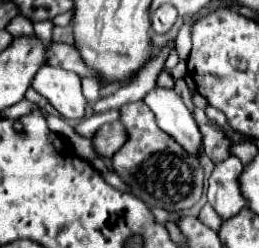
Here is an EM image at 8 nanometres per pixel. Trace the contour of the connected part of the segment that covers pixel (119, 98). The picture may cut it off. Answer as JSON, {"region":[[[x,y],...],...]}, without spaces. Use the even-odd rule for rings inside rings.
{"region":[[[169,40],[169,42],[165,44],[163,52],[161,52],[157,58],[153,58],[153,60],[139,72],[139,76],[137,76],[131,84],[119,88],[115,94],[111,94],[111,96],[101,98],[99,102],[95,102],[95,104],[91,106],[93,112],[99,114],[99,112],[107,112],[107,110],[117,110],[117,108],[121,108],[121,106],[127,104],[127,102],[143,100],[143,96],[155,86],[155,78],[157,78],[157,74],[163,70],[163,64],[165,64],[165,60],[167,60],[167,56],[169,56],[171,46],[173,46],[173,40]]]}

